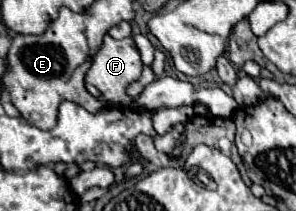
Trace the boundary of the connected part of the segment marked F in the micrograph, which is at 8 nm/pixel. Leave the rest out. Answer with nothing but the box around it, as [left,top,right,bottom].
[85,36,143,107]

